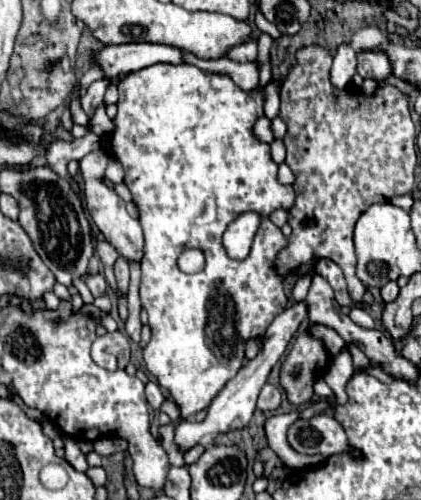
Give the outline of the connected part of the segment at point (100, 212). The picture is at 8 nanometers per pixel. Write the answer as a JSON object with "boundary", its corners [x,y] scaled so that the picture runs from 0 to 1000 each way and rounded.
{"boundary":[[[211,306],[188,322],[192,342],[197,342],[197,358],[202,358],[202,378],[197,378],[202,410],[207,410],[216,438],[235,454],[235,462],[249,470],[249,482],[278,498],[283,514],[297,518],[302,526],[335,526],[335,518],[340,518],[340,458],[325,438],[311,438],[311,430],[297,418],[297,406],[283,398],[273,378],[254,374],[240,362],[249,354],[254,322],[259,322],[259,314],[245,306]]]}

